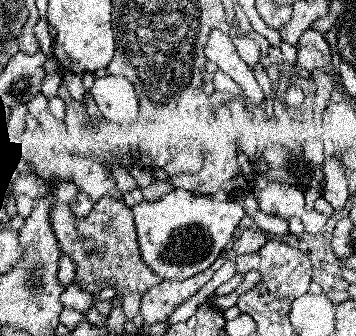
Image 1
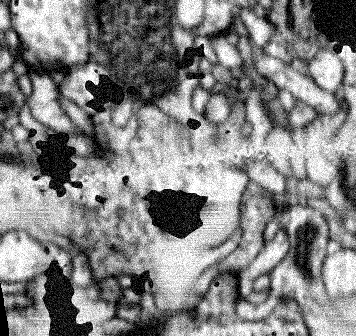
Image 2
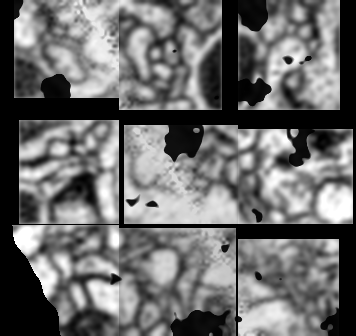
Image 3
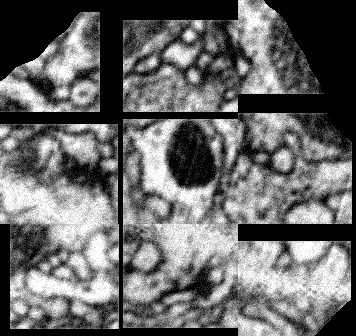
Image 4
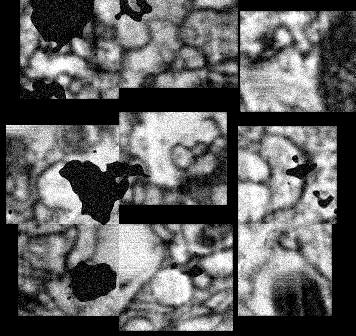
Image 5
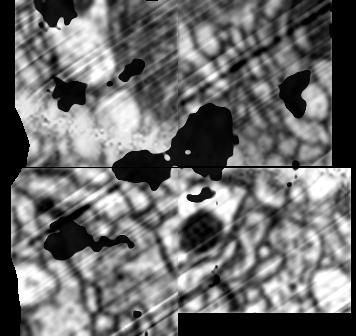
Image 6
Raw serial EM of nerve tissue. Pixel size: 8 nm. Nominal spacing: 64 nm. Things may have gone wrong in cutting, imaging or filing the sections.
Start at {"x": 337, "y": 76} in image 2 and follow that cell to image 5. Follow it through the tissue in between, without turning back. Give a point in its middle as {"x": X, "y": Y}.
{"x": 173, "y": 285}

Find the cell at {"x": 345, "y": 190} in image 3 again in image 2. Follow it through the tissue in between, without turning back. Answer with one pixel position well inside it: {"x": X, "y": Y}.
{"x": 344, "y": 274}

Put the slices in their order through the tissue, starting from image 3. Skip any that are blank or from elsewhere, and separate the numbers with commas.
3, 5, 4, 1, 6, 2

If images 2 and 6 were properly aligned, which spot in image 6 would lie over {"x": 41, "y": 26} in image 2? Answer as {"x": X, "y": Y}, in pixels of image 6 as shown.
{"x": 72, "y": 43}

